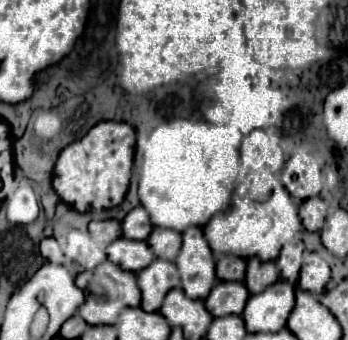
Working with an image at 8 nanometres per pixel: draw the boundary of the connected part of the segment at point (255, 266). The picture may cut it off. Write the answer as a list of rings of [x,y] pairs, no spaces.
[[[258,257],[248,259],[248,271],[246,271],[246,287],[250,287],[250,293],[264,291],[270,287],[270,283],[276,283],[280,279],[280,271],[274,261],[260,261]]]

